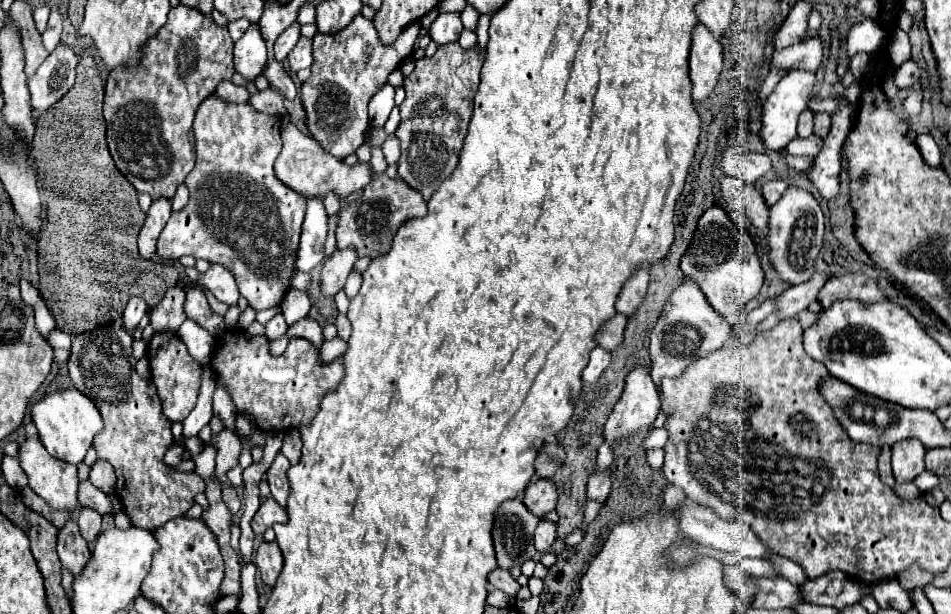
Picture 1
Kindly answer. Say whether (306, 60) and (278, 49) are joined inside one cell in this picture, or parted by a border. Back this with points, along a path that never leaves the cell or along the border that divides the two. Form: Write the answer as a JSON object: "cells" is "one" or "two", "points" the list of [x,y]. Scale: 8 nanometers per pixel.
{"cells":"two","points":[[287,59],[289,52],[293,50],[295,44],[297,44],[299,38],[301,37]]}

